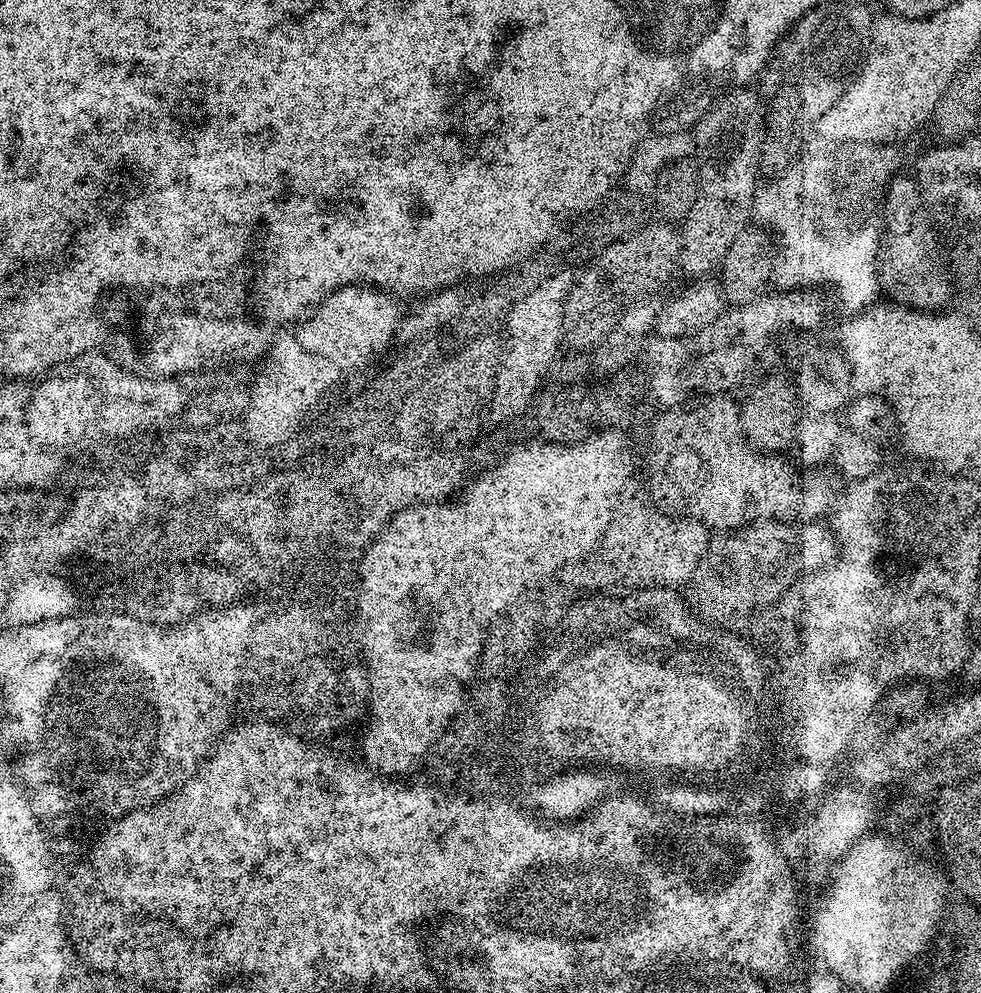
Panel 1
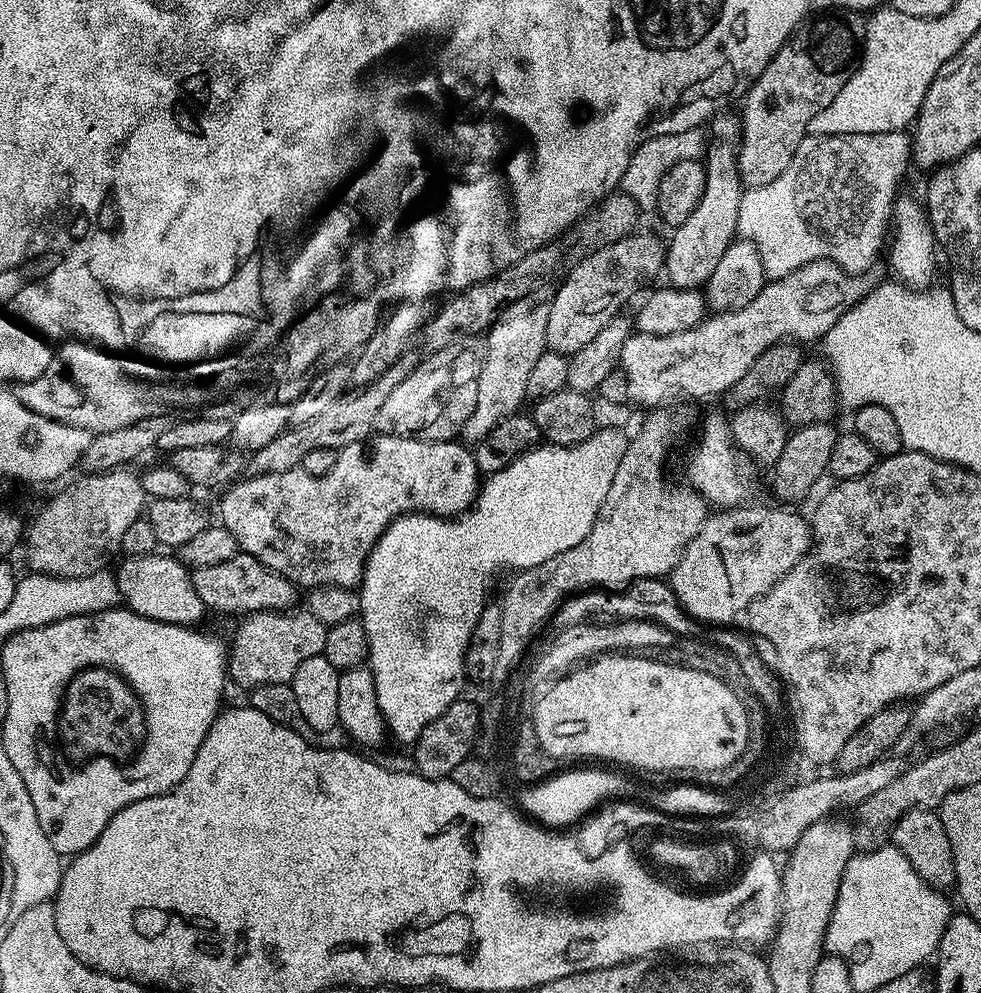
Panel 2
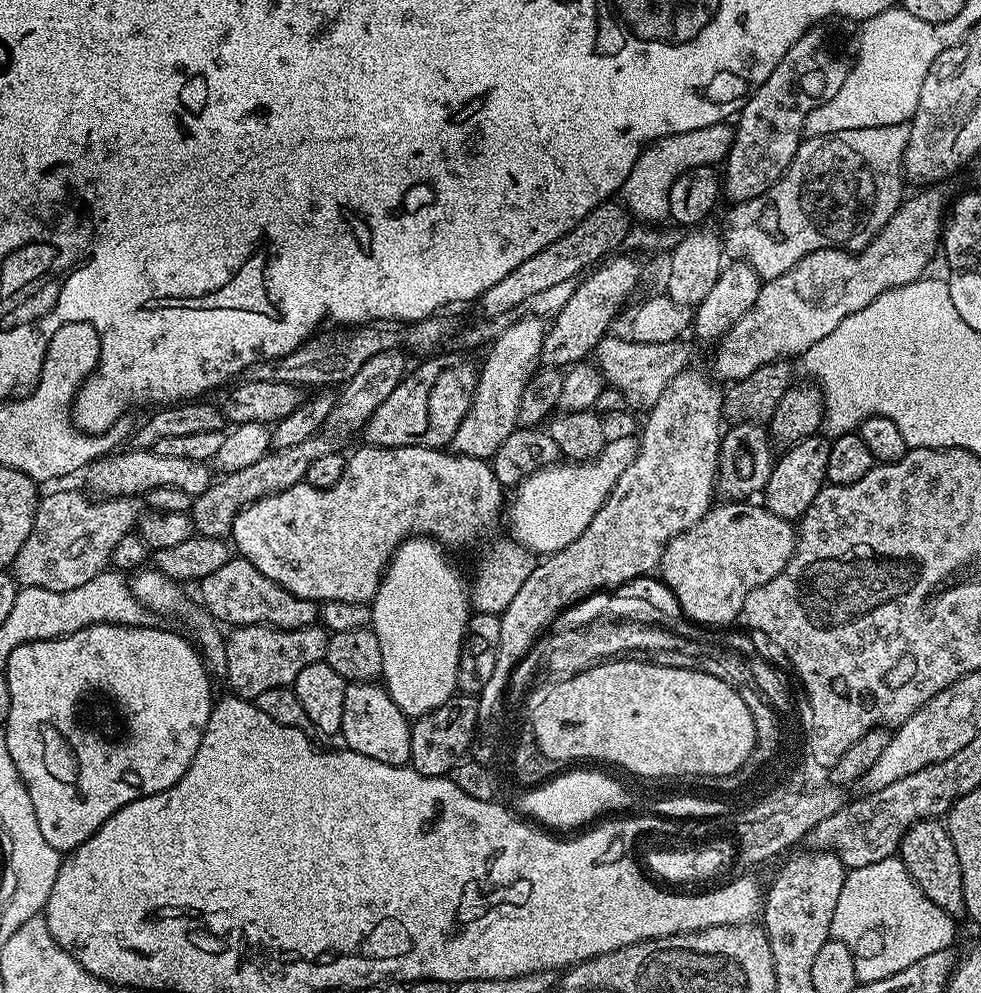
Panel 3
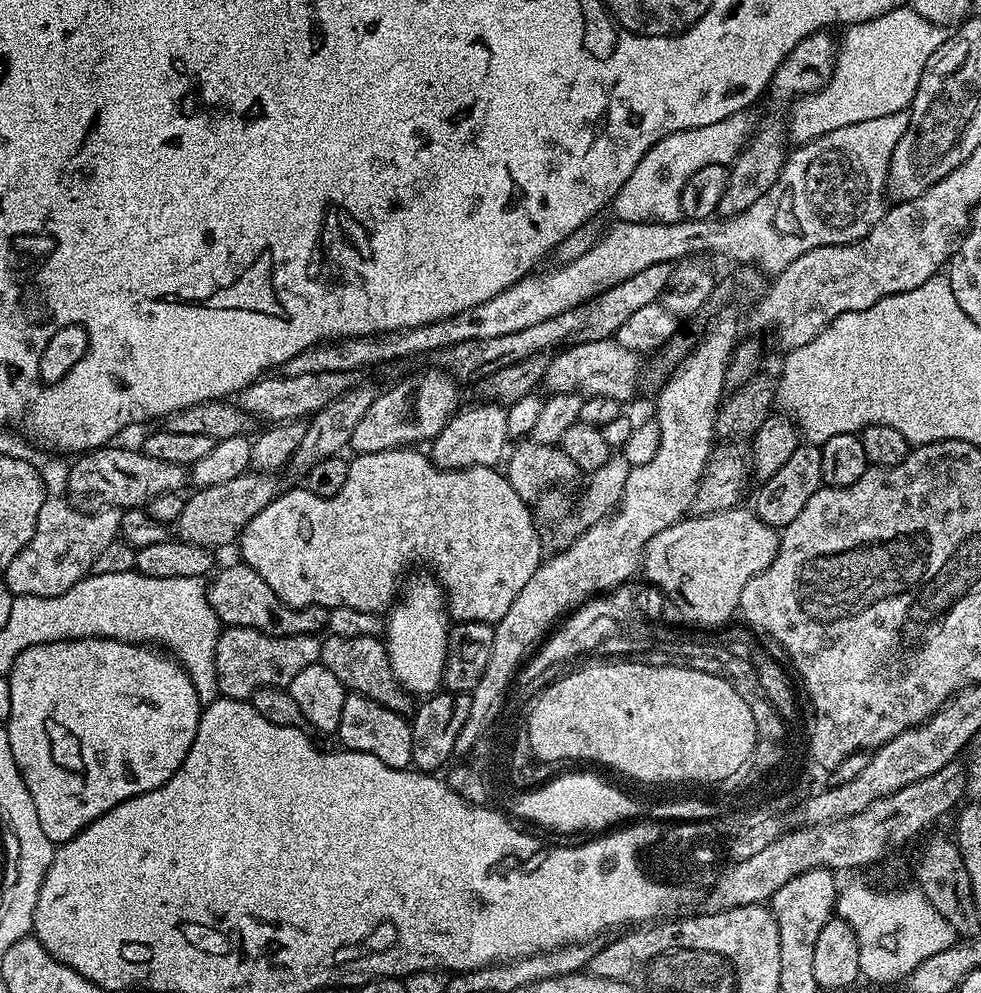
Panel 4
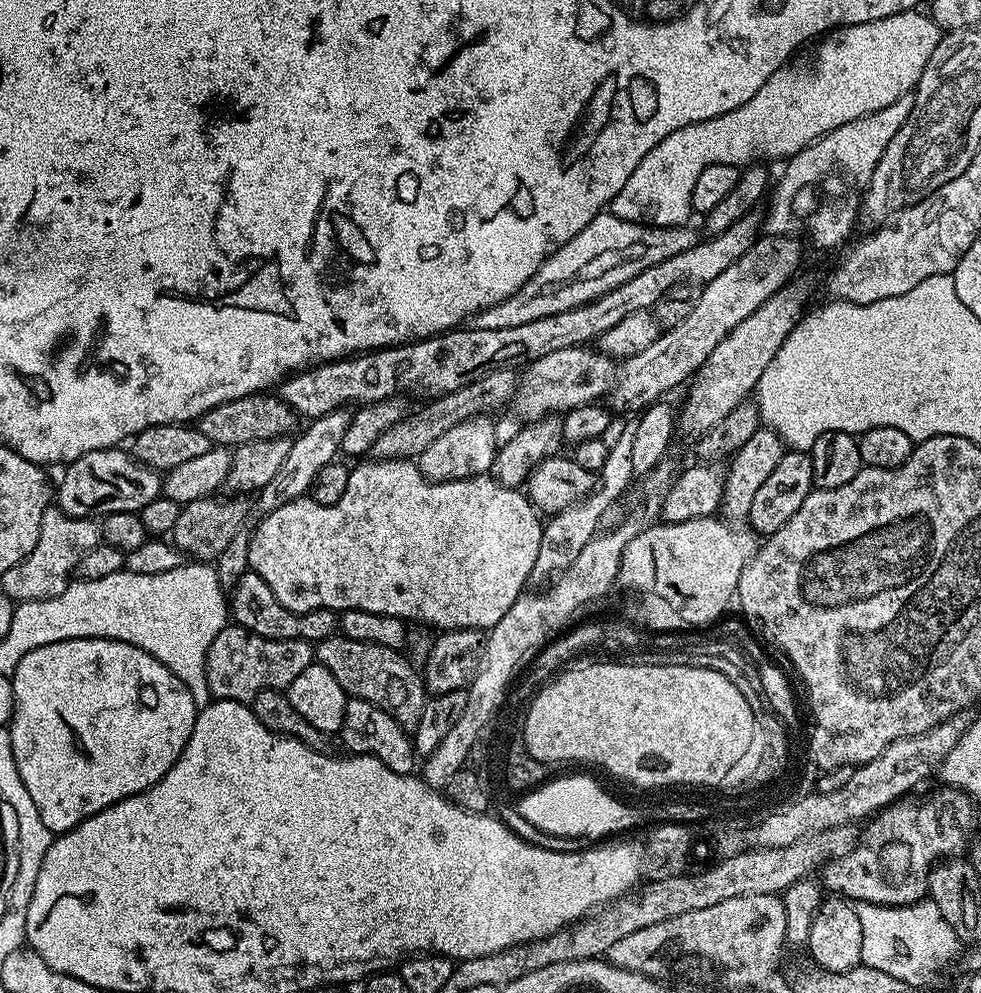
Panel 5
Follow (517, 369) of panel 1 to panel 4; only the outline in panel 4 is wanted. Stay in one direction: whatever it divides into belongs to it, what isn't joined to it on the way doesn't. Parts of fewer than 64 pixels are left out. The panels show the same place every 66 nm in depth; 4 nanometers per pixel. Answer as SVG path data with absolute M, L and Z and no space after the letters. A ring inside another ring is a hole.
M479 402L473 408L461 407L456 415L448 420L446 426L430 442L430 458L439 468L446 470L462 470L474 466L496 468L505 459L509 447L506 430L507 407L491 402Z

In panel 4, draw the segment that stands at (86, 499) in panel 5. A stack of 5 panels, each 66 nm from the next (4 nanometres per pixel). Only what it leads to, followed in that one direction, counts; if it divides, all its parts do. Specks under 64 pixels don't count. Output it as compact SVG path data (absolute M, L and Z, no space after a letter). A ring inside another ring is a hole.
M105 446L103 448L97 448L93 451L83 453L79 458L73 459L76 460L72 464L72 469L68 472L68 492L66 491L66 499L68 503L72 504L78 510L83 512L101 512L107 508L144 508L150 502L150 498L158 498L158 494L163 492L180 492L183 489L183 484L185 480L186 484L186 468L183 464L175 464L174 462L158 462L158 458L150 458L146 455L143 450L137 450L136 452L132 448L112 448L116 446Z

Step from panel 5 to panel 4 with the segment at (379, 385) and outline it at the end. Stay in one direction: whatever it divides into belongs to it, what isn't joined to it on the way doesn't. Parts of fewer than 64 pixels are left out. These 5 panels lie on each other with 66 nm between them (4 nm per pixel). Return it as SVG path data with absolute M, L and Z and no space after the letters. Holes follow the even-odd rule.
M672 264L646 266L646 270L638 270L638 274L630 274L630 278L610 285L600 295L592 297L584 304L579 304L577 308L571 308L562 314L554 314L554 318L546 318L546 322L526 326L526 330L518 330L515 334L502 334L502 338L482 338L470 342L458 342L449 348L442 348L438 353L439 367L457 382L463 380L476 382L492 372L497 372L500 368L528 360L539 352L615 337L622 322L630 322L630 317L637 310L642 310L642 306L650 306L659 301L660 295L664 293L670 282L672 270ZM331 372L330 374L298 374L286 377L281 374L268 374L248 384L238 393L238 403L257 421L268 420L269 425L283 424L290 420L304 420L315 416L322 406L330 406L334 398L354 387L354 376L350 372Z

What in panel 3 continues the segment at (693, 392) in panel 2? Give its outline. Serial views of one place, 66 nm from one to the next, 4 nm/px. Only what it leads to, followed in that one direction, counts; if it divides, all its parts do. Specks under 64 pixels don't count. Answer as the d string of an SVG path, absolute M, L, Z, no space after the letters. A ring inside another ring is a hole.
M920 190L917 196L909 195L901 203L900 209L892 215L890 222L886 222L880 233L860 252L843 252L840 248L814 250L814 254L806 254L806 258L786 270L786 274L763 281L754 306L750 306L750 310L746 310L746 314L742 314L742 318L738 318L734 327L720 337L715 345L716 357L712 360L711 371L721 381L735 382L754 374L758 366L766 366L775 360L793 358L792 356L803 357L804 352L814 346L814 342L822 342L826 334L834 334L834 326L838 326L842 318L870 306L870 302L874 302L878 294L886 294L886 290L901 288L921 279L927 273L924 271L927 270L932 255L935 252L937 255L942 244L946 200L944 204L943 194L936 191L940 190ZM606 334L596 343L594 363L604 376L607 387L622 390L626 394L629 409L647 410L662 398L662 390L670 386L670 382L679 372L685 371L688 364L688 348L684 342L670 344L647 344L631 338L623 340L620 336Z

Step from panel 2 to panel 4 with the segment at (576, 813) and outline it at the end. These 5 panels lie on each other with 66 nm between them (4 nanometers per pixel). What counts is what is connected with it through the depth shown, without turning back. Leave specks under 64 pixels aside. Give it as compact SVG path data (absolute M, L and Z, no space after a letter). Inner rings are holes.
M586 770L572 772L569 776L553 775L539 787L517 796L510 810L517 821L529 820L549 834L604 834L638 817L637 804L625 799L622 790L605 787L600 781L591 779Z

